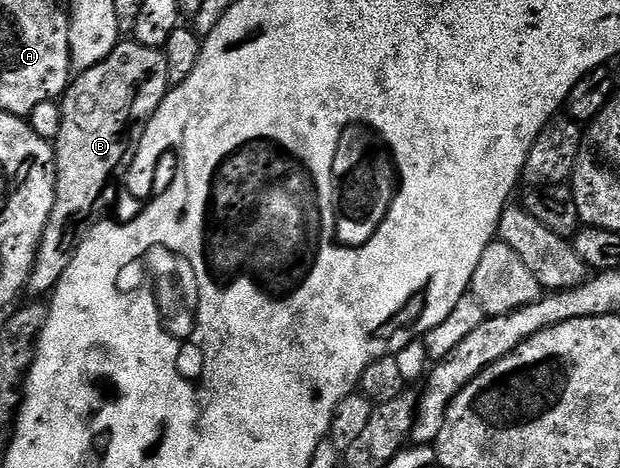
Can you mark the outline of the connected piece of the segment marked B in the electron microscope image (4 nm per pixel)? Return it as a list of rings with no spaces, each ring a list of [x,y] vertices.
[[[135,39],[121,40],[102,63],[71,78],[60,101],[62,125],[54,142],[54,207],[50,219],[46,219],[28,276],[26,293],[32,296],[29,298],[44,299],[51,294],[92,226],[115,203],[116,181],[125,180],[136,158],[136,147],[169,88],[163,49],[142,47]]]

